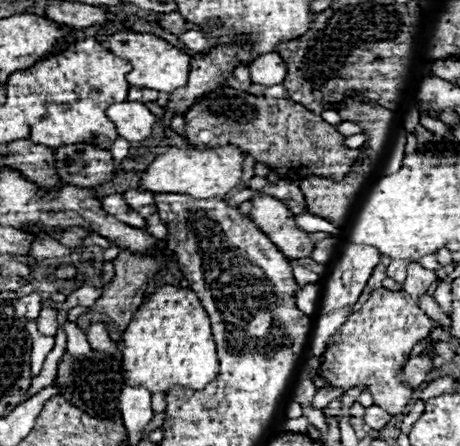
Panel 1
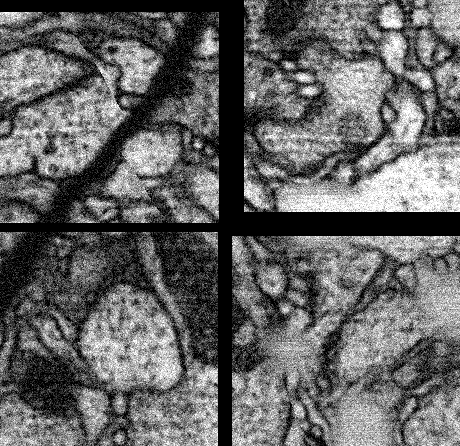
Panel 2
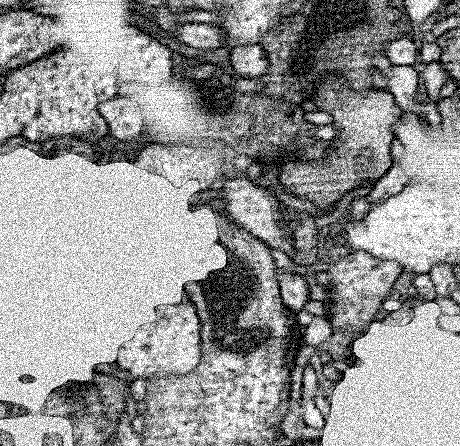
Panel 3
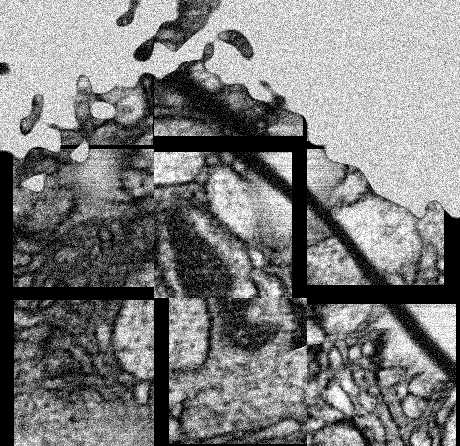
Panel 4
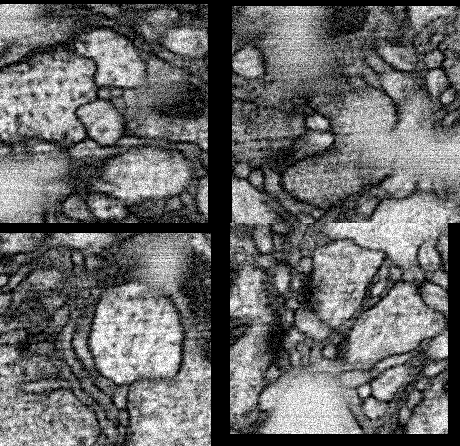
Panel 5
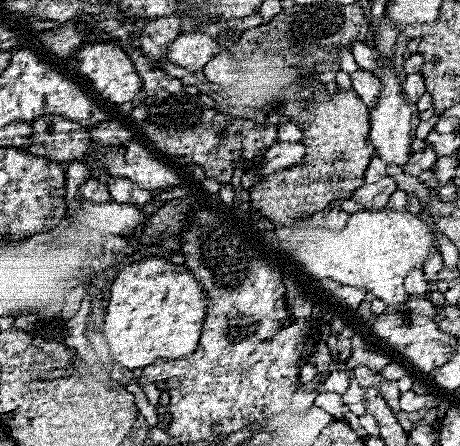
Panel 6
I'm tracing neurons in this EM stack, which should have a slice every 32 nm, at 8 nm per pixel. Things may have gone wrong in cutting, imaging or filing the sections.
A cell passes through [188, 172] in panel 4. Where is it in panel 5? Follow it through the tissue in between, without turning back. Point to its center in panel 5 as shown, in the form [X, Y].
[146, 173]

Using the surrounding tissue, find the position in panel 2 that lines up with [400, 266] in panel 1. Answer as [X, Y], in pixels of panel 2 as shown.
[411, 270]

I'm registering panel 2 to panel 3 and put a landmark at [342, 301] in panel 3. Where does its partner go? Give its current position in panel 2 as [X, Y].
[321, 291]

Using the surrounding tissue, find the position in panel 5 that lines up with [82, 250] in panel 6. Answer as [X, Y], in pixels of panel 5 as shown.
[65, 270]

